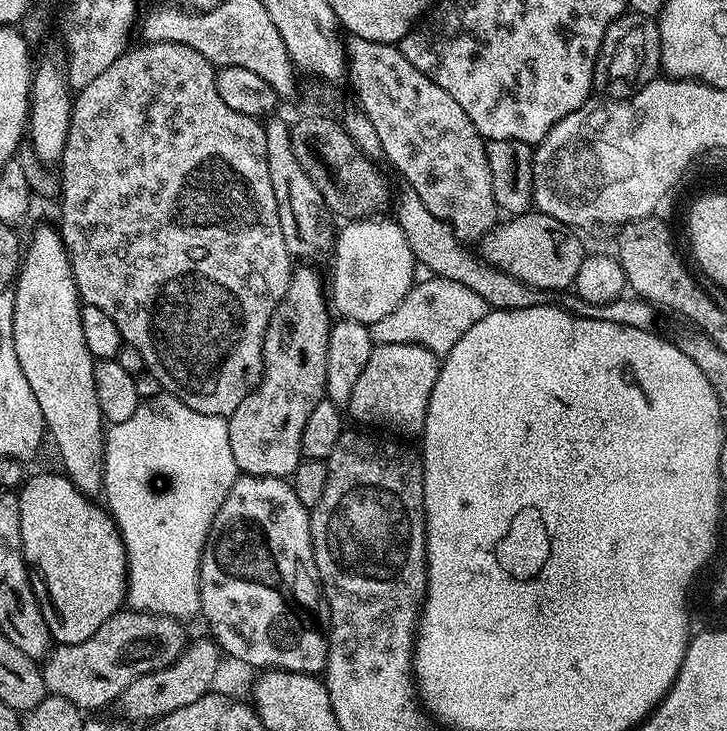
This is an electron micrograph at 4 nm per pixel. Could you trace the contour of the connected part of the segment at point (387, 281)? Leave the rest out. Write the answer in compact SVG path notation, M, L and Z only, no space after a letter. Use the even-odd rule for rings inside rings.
M369 218L353 220L334 236L332 260L332 284L330 280L330 304L340 311L345 320L371 325L378 318L386 318L402 298L412 289L418 265L412 257L406 234L396 225L395 219Z

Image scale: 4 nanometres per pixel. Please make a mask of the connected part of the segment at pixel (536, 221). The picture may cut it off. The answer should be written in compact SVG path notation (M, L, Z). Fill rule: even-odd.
M529 210L523 216L505 219L484 235L478 252L487 264L549 294L559 294L576 283L586 249L577 233L568 225L550 218L550 214Z

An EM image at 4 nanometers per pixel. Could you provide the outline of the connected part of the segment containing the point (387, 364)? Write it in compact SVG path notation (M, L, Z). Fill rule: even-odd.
M421 344L375 345L354 386L354 394L350 394L350 402L346 406L347 415L349 412L360 423L357 425L372 430L385 428L388 431L385 433L396 438L419 437L424 431L430 394L434 390L434 382L438 382L441 363L441 357L435 356Z

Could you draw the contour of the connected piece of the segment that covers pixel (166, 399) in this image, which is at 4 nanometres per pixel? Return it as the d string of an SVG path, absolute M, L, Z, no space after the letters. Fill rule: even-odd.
M158 392L158 395L152 396L150 398L145 397L141 399L139 406L134 410L134 413L130 414L125 421L111 425L107 432L105 433L105 444L104 444L104 487L102 489L103 499L108 499L108 504L106 503L107 511L112 517L112 521L116 523L116 529L119 530L121 538L124 540L124 549L126 550L126 558L128 559L128 590L126 593L126 604L131 611L134 612L154 612L158 616L171 616L174 620L179 620L181 622L188 622L191 616L194 618L200 616L200 559L204 553L204 544L208 541L208 531L212 528L212 523L214 518L218 514L218 510L222 506L222 502L226 498L226 494L230 492L236 481L239 468L234 462L234 456L230 449L230 438L229 438L229 426L227 419L223 416L218 415L206 415L199 414L196 410L190 409L185 403L182 403L180 399L176 396L172 396L165 392Z

